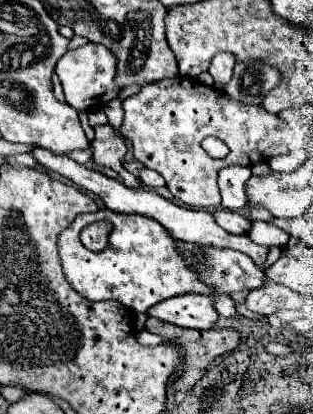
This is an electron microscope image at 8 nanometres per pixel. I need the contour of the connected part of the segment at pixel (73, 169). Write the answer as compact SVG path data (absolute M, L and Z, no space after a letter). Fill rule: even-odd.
M33 149L33 155L37 157L37 161L47 167L49 171L55 171L67 179L71 179L75 185L87 189L87 191L93 191L97 193L107 209L111 211L117 211L117 213L137 213L137 215L147 215L147 217L153 217L155 221L159 221L173 237L177 239L183 239L183 241L191 241L191 243L201 243L201 245L209 245L209 247L217 247L217 249L235 249L235 241L241 241L243 247L237 249L237 251L243 251L247 253L257 265L261 265L269 253L269 247L265 245L255 245L247 235L231 235L227 233L225 229L221 229L213 215L209 211L195 211L195 209L185 209L185 207L179 207L179 205L173 205L171 201L167 201L165 197L161 197L159 193L147 189L147 187L141 187L141 189L131 189L131 187L125 187L121 181L117 179L111 179L91 167L85 167L85 165L79 165L75 163L71 157L67 155L55 155L55 153L49 153L49 149Z

